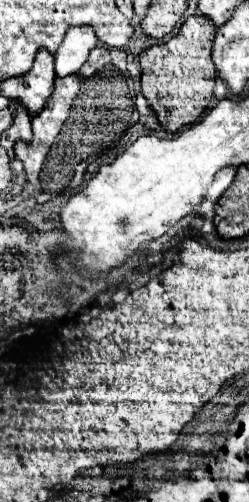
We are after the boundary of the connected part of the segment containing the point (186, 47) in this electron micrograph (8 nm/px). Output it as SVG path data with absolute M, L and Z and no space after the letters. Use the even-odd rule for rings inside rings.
M192 16L180 32L168 42L156 44L140 54L142 94L154 110L160 126L168 132L178 132L182 126L194 124L212 102L216 68L212 62L212 42L216 28L204 16Z

